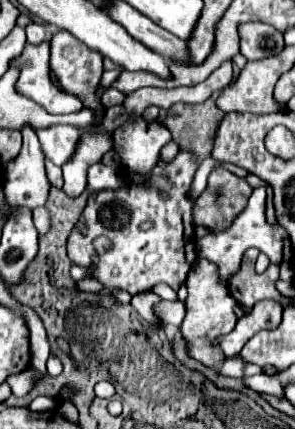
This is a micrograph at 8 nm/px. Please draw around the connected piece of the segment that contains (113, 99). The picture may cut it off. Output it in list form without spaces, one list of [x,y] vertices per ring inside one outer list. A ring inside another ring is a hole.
[[[115,88],[107,89],[101,97],[101,103],[104,108],[108,108],[113,105],[122,105],[126,95],[121,93]]]

